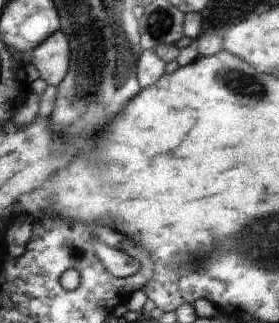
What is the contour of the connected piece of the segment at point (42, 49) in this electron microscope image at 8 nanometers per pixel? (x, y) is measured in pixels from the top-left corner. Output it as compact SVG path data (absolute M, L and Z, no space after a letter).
M62 30L52 34L43 43L36 46L31 53L32 62L38 72L40 79L46 81L48 86L58 86L71 69L71 46L70 40L63 34Z

